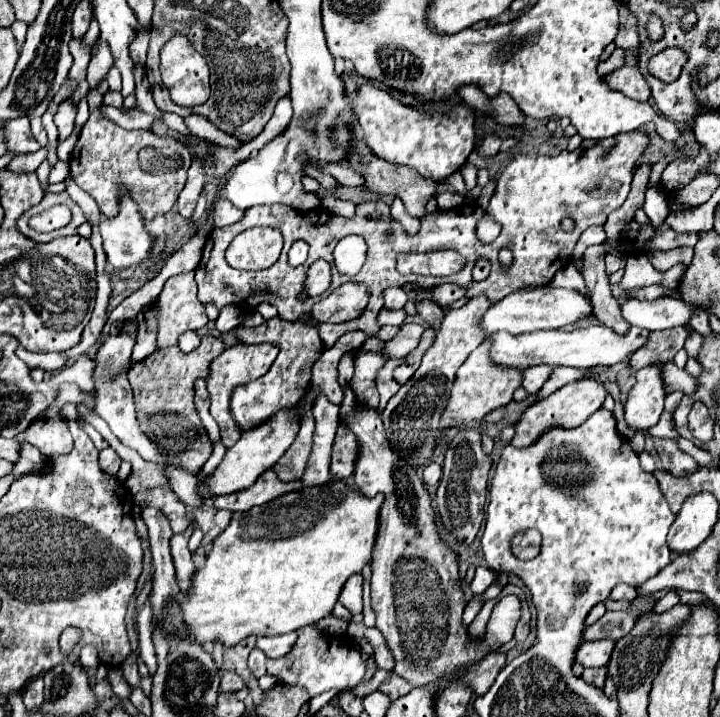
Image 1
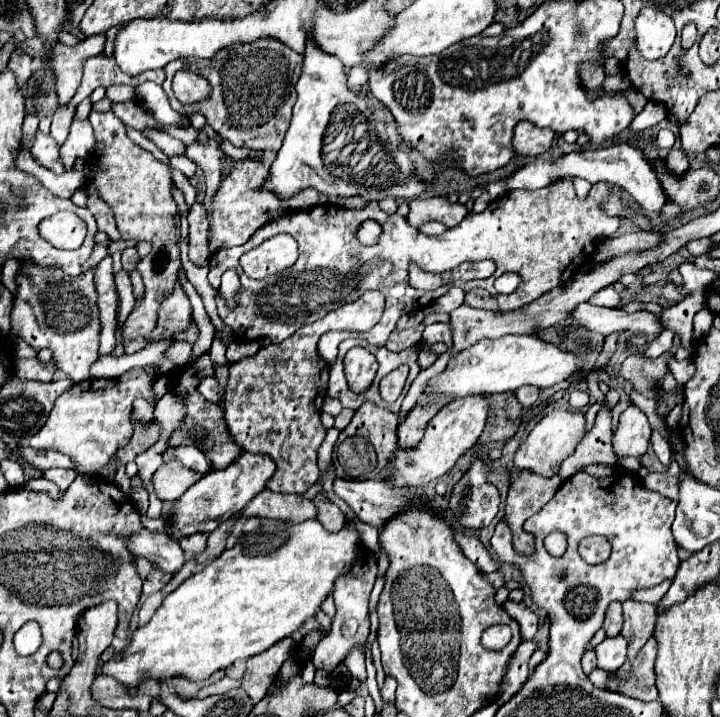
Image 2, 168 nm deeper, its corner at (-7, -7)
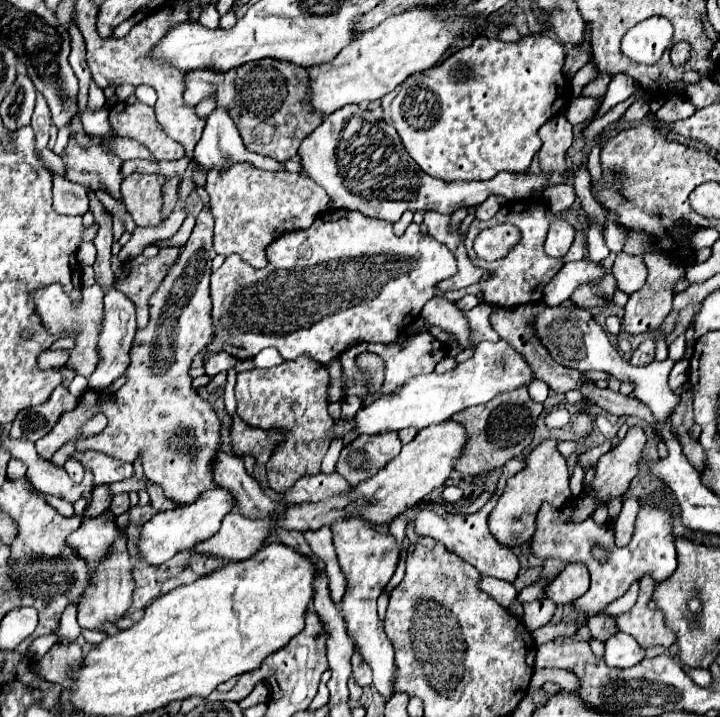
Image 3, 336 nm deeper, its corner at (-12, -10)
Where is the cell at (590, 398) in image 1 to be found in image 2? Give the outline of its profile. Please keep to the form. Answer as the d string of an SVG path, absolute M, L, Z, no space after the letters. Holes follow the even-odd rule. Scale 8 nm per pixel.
M551 410L535 424L535 428L529 432L527 440L519 446L519 450L515 454L515 466L529 468L545 478L551 478L557 474L561 462L575 452L577 444L585 438L585 434L587 434L587 430L585 430L585 414L583 412Z

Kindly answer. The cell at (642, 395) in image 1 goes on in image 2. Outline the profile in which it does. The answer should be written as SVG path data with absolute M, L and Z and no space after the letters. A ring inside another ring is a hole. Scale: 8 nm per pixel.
M631 404L619 418L615 436L613 436L613 448L617 458L623 456L641 456L645 454L651 438L651 426L641 408Z

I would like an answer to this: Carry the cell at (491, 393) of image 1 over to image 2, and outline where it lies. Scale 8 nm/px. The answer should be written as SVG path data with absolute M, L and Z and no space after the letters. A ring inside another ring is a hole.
M465 396L463 400L453 400L445 408L439 410L439 414L429 422L423 440L419 442L417 448L411 450L397 450L395 452L395 462L391 460L391 466L383 470L383 476L393 476L395 484L399 486L413 486L413 488L423 488L431 480L437 480L445 472L453 468L457 458L469 450L481 436L487 420L487 412L491 408L491 398L493 396Z

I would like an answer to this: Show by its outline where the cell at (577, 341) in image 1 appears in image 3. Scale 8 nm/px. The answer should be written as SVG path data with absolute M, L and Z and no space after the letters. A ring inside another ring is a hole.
M502 339L498 343L482 341L474 349L474 357L460 363L456 369L444 373L444 375L416 375L408 379L402 387L394 389L392 393L376 399L374 403L362 407L352 419L340 417L332 431L328 431L328 439L344 439L348 433L356 431L358 435L378 435L388 431L400 431L406 427L424 429L432 423L442 423L444 419L450 419L454 413L488 403L492 397L504 391L512 391L520 385L526 385L532 379L532 369L528 363L518 355L512 345L504 343Z

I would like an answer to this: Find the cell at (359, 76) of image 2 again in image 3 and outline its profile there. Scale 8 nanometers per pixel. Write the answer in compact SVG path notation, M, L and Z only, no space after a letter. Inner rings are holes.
M414 7L402 15L388 17L374 29L360 33L332 63L322 63L320 67L306 67L308 71L308 99L316 113L330 115L332 111L342 109L344 105L360 105L362 101L370 103L382 99L386 93L394 91L408 75L416 71L426 71L436 63L446 49L456 41L458 33L468 27L480 25L472 17L450 17L442 19L442 9L434 7Z

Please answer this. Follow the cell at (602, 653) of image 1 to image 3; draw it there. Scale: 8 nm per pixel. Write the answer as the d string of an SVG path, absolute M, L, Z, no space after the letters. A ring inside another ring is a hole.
M616 633L606 641L606 653L604 653L604 661L608 667L616 667L616 669L628 669L634 667L636 663L640 663L644 659L644 649L636 643L636 639L632 639L632 635L626 633Z

